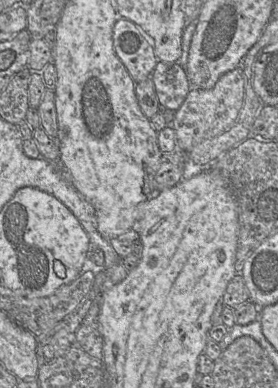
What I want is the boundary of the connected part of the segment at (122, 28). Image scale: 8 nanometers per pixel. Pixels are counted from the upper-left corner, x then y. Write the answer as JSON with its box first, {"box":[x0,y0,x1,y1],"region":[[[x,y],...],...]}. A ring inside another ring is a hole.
{"box":[113,17,158,83],"region":[[[118,17],[113,28],[113,46],[136,83],[151,77],[158,59],[151,39],[135,23]]]}

